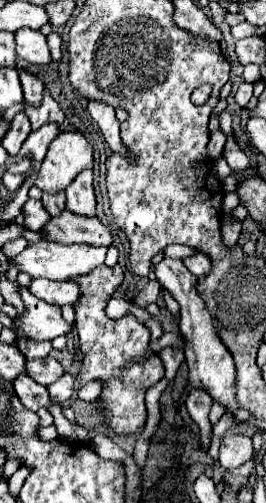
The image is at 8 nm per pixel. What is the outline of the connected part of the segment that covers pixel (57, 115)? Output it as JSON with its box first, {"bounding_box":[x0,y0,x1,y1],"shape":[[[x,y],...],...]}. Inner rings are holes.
{"bounding_box":[24,90,64,130],"shape":[[[44,90],[42,102],[38,106],[26,104],[24,112],[30,118],[34,130],[40,128],[42,124],[48,124],[48,122],[58,122],[58,124],[64,122],[64,112],[62,112],[62,108],[58,106],[58,102],[52,98],[52,94],[48,90]]]}

